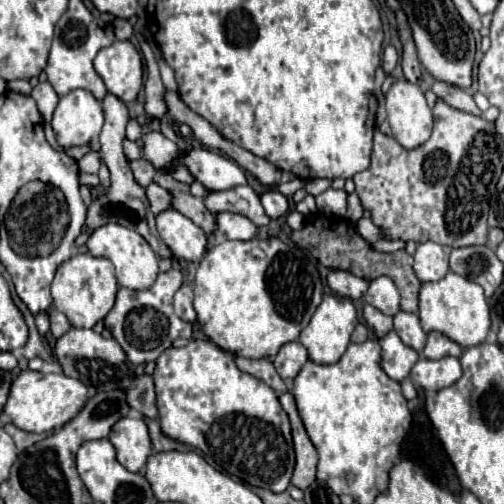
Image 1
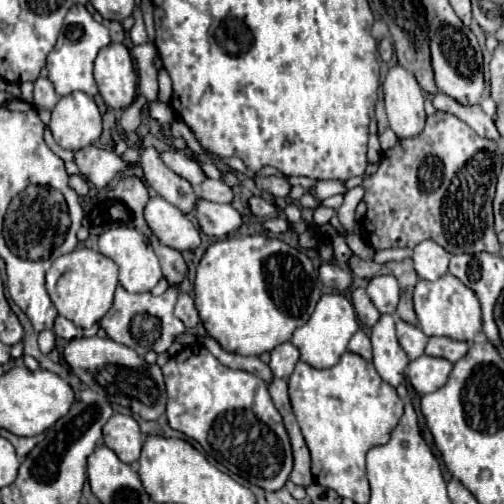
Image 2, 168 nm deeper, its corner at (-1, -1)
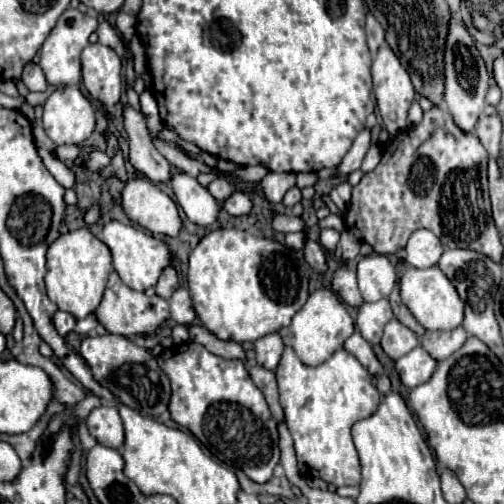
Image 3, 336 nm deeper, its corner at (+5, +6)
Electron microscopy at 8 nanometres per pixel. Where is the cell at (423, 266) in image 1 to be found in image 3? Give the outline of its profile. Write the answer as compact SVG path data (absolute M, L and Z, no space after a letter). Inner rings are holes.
M429 229L415 231L409 243L405 245L405 261L417 269L427 269L437 265L441 253L443 245Z

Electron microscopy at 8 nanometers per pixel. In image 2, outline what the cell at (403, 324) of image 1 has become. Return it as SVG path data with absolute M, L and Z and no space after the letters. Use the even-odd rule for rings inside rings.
M397 320L397 338L409 360L419 358L427 346L427 336L421 332L421 328L403 320Z

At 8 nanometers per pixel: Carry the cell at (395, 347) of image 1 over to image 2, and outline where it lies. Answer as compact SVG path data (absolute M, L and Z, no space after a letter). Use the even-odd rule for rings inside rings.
M381 316L377 320L377 324L371 328L371 344L373 344L373 364L379 376L387 384L399 386L403 382L409 358L397 342L393 316Z

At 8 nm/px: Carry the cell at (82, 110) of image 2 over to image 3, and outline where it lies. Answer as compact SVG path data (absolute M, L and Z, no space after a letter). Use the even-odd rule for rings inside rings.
M77 85L53 89L43 105L43 129L57 143L81 145L95 129L95 111Z

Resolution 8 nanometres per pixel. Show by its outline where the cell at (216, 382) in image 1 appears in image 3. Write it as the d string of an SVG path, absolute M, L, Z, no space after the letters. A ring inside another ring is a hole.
M195 341L165 349L157 361L171 381L171 419L189 429L217 463L241 469L255 483L267 483L279 463L277 421L245 365L221 359Z

